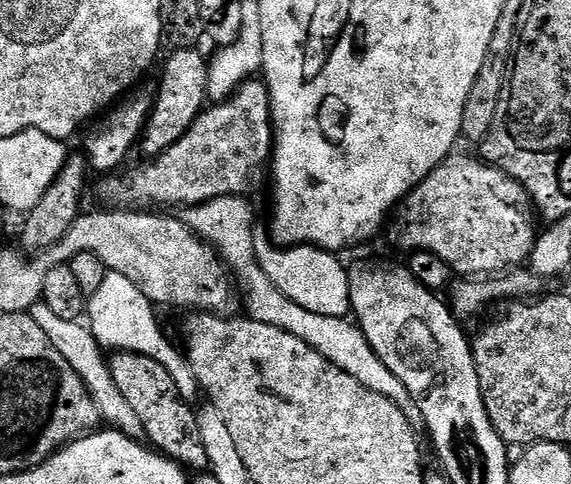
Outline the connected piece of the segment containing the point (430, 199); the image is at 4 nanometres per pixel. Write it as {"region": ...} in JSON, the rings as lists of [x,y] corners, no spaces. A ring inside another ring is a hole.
{"region":[[[453,154],[438,164],[430,177],[424,179],[404,200],[395,216],[396,224],[395,219],[391,224],[397,245],[405,247],[408,253],[436,254],[460,277],[496,277],[527,264],[538,238],[538,215],[534,210],[532,196],[506,172],[499,171],[479,157],[471,159],[468,155],[460,154]]]}

